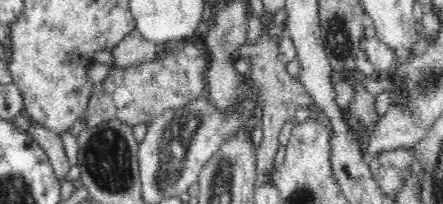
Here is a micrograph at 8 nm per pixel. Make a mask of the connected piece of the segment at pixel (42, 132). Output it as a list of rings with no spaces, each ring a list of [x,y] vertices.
[[[36,122],[32,123],[32,127],[28,130],[28,133],[44,149],[47,158],[50,159],[53,166],[55,175],[60,180],[66,178],[66,173],[70,172],[70,162],[68,162],[68,156],[66,156],[66,152],[64,151],[62,139],[55,132],[44,129],[43,126],[36,124]]]

